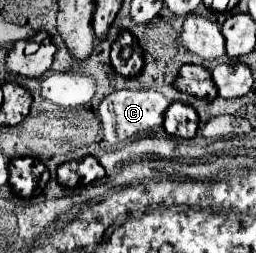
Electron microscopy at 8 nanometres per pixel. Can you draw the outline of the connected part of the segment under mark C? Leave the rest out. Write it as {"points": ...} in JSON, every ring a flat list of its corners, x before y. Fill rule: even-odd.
{"points":[[117,90,105,96,99,104,101,124,105,132,105,140,113,146,135,140,143,134,151,134,155,128,163,126,163,114,171,102,157,90]]}

